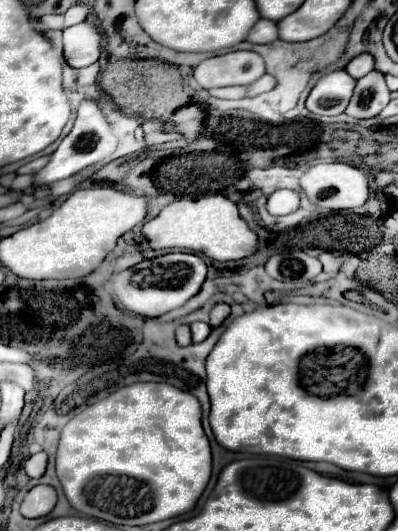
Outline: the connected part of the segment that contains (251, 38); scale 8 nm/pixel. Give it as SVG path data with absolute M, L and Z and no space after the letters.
M259 19L253 25L251 33L247 35L249 43L273 43L275 39L277 39L277 23L263 21L263 19Z

